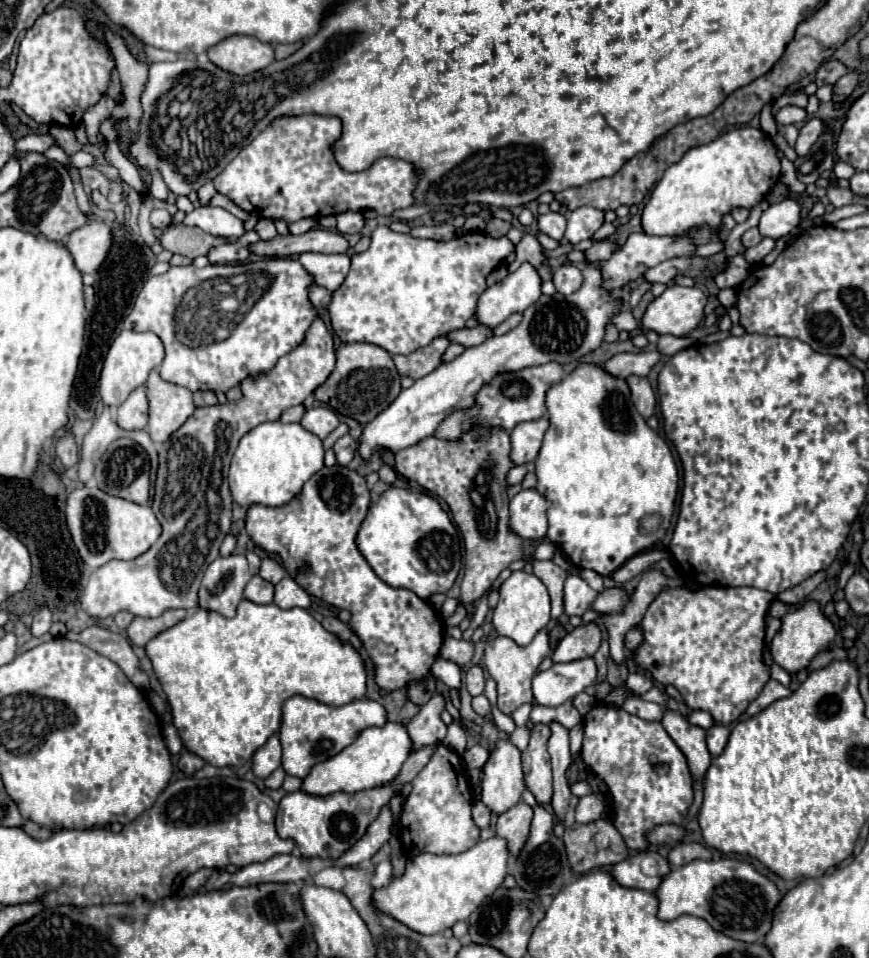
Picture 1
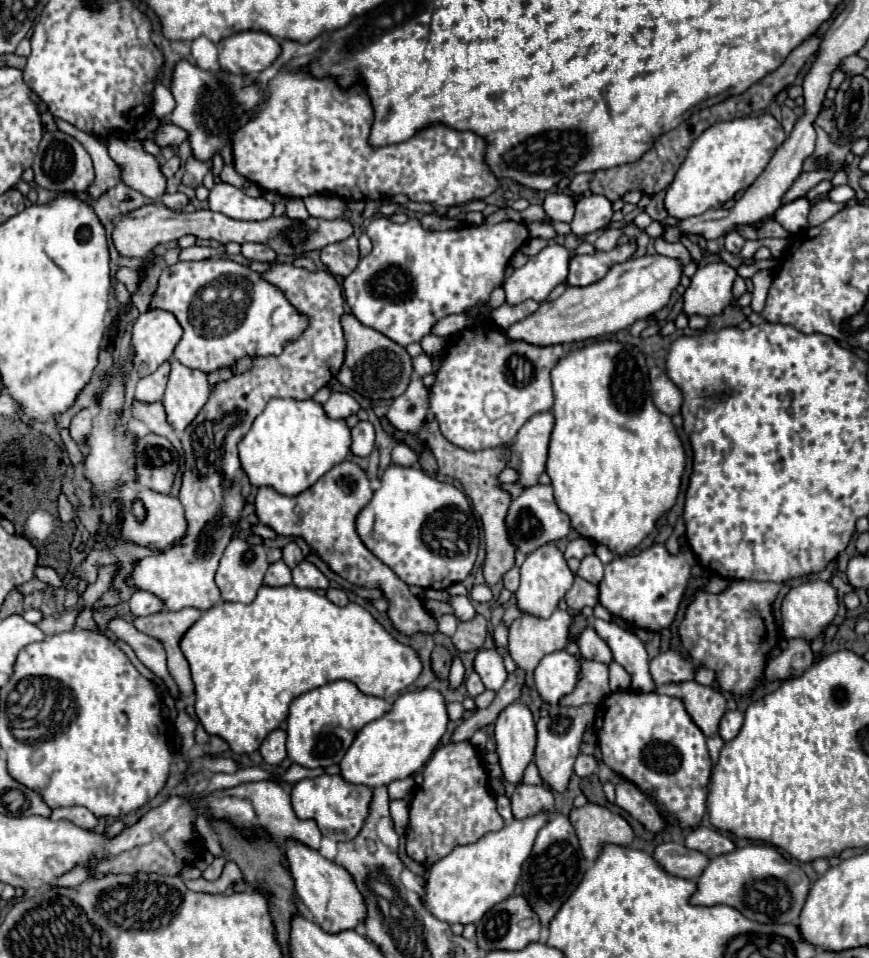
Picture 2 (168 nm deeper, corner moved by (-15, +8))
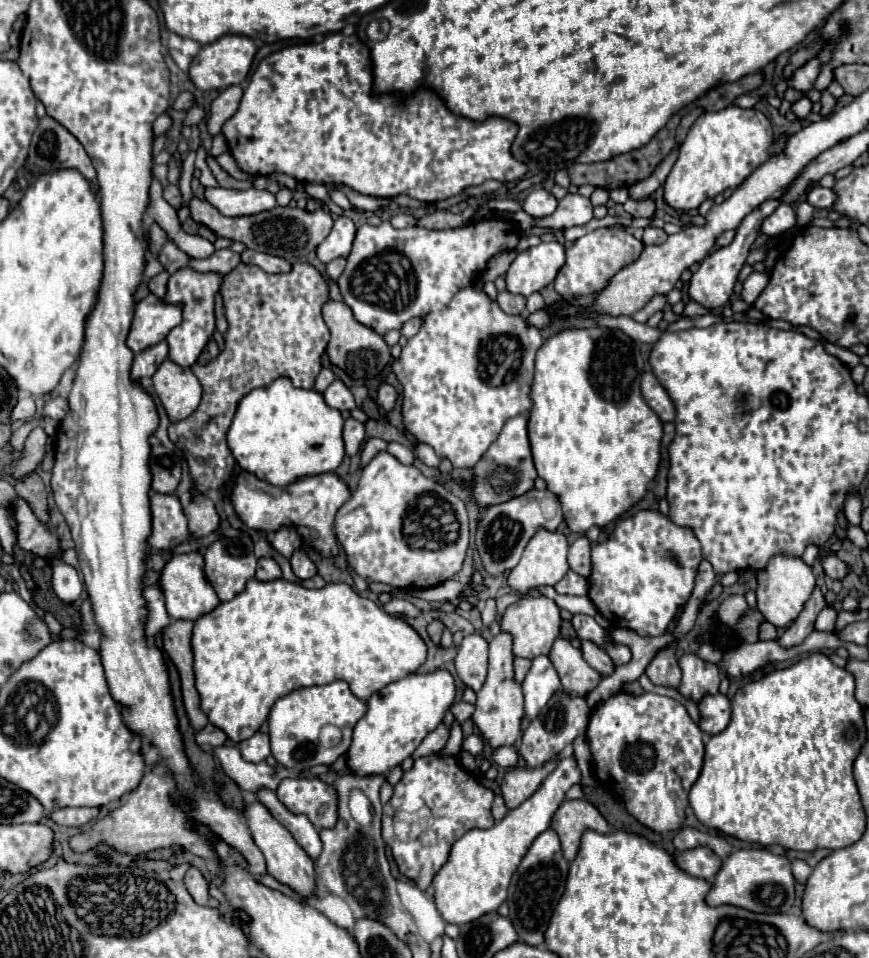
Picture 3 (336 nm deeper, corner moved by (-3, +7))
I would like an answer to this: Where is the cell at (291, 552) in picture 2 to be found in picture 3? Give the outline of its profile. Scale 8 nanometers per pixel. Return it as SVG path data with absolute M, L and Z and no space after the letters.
M282 527L282 529L278 529L274 533L272 545L274 545L274 549L280 555L284 555L286 559L290 559L292 553L294 553L294 549L298 549L302 545L302 537L298 535L296 527Z

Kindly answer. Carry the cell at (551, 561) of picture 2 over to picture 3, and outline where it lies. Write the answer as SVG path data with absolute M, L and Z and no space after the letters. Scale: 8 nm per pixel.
M540 529L528 541L520 563L510 571L508 585L520 593L538 585L556 585L568 571L568 539L560 531Z

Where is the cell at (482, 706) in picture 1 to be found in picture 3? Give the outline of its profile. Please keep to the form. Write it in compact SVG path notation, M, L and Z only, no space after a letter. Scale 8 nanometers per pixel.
M460 701L460 703L454 703L454 705L450 707L450 711L452 711L452 715L454 715L454 719L456 719L458 723L464 723L464 721L466 721L466 719L472 715L474 705Z

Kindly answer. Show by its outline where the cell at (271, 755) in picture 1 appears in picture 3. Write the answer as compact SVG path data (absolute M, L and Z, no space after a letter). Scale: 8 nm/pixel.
M254 733L250 739L244 739L238 743L240 747L240 753L244 755L244 759L252 761L252 763L258 763L258 761L264 761L268 755L270 755L270 739L266 733Z

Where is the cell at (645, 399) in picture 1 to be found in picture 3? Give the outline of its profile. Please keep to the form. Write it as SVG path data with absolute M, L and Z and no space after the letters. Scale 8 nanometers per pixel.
M650 371L642 375L642 397L664 423L674 421L674 405L668 393L664 391L664 387L658 383L658 379Z

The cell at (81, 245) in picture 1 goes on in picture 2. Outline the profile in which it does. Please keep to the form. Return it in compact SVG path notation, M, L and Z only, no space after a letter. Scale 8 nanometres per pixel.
M160 202L142 206L140 210L132 210L128 214L118 214L112 220L112 242L114 242L114 248L118 250L118 254L124 256L124 258L142 258L156 244L174 242L174 240L180 240L186 234L192 234L198 240L216 240L220 244L226 244L226 242L238 242L238 244L260 242L260 244L270 246L282 258L296 258L296 256L302 256L310 250L322 250L328 244L350 238L354 234L354 228L344 218L336 218L336 220L320 220L320 218L290 220L288 216L278 216L278 218L268 218L268 220L260 220L260 222L242 222L242 220L234 220L234 218L228 218L224 214L212 212L212 210L198 210L198 212L192 212L192 214L174 212Z

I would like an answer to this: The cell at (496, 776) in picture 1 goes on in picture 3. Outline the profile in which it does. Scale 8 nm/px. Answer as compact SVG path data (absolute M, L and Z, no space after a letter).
M500 631L490 641L490 667L488 667L488 679L484 687L476 693L476 709L472 713L474 725L482 731L482 735L488 739L492 749L500 745L514 745L520 737L520 723L524 717L524 697L522 697L522 685L514 679L514 655L512 655L512 635L506 631Z

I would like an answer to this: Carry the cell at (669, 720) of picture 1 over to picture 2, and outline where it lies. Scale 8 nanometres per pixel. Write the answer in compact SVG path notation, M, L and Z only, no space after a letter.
M690 680L680 684L658 686L656 692L672 696L672 698L680 698L692 722L704 732L706 738L718 734L720 718L726 712L726 698L720 690L710 686L700 686Z

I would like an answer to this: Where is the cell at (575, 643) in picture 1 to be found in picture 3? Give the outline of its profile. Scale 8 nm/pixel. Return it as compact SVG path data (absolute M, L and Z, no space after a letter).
M582 641L582 653L584 653L586 663L588 663L592 669L596 669L602 677L608 677L608 675L614 673L616 665L614 665L612 659L608 657L608 653L606 653L602 647L598 647L596 643L592 643L592 641Z

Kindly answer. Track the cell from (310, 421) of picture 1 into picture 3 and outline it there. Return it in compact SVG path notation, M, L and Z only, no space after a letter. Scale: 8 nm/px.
M336 379L326 391L324 391L324 399L330 407L338 409L338 411L352 411L356 407L354 403L354 397L350 393L350 389L340 381Z

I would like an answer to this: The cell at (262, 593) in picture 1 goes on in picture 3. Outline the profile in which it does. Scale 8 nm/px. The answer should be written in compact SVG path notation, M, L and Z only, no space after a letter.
M272 557L258 559L258 569L256 569L258 581L274 581L274 579L280 579L280 577L282 577L280 565Z

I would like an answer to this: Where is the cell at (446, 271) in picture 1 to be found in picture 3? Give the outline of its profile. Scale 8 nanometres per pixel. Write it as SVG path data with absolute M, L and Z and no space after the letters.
M500 217L470 221L462 227L442 231L432 231L424 227L394 229L388 221L382 221L378 227L362 225L356 233L352 253L346 259L346 269L338 279L338 287L344 303L352 309L356 321L374 329L380 335L386 335L390 329L400 329L412 317L424 317L430 311L442 311L460 289L474 285L474 281L494 255L512 251L516 243L516 225Z

